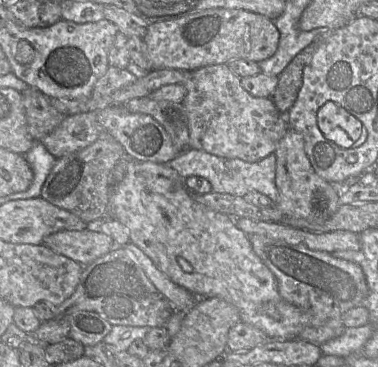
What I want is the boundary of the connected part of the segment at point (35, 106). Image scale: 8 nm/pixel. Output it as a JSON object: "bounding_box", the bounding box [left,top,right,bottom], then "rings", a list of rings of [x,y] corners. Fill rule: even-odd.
{"bounding_box":[21,88,65,141],"rings":[[[29,88],[21,92],[25,108],[28,132],[35,141],[50,134],[65,116],[58,112],[39,91]]]}

